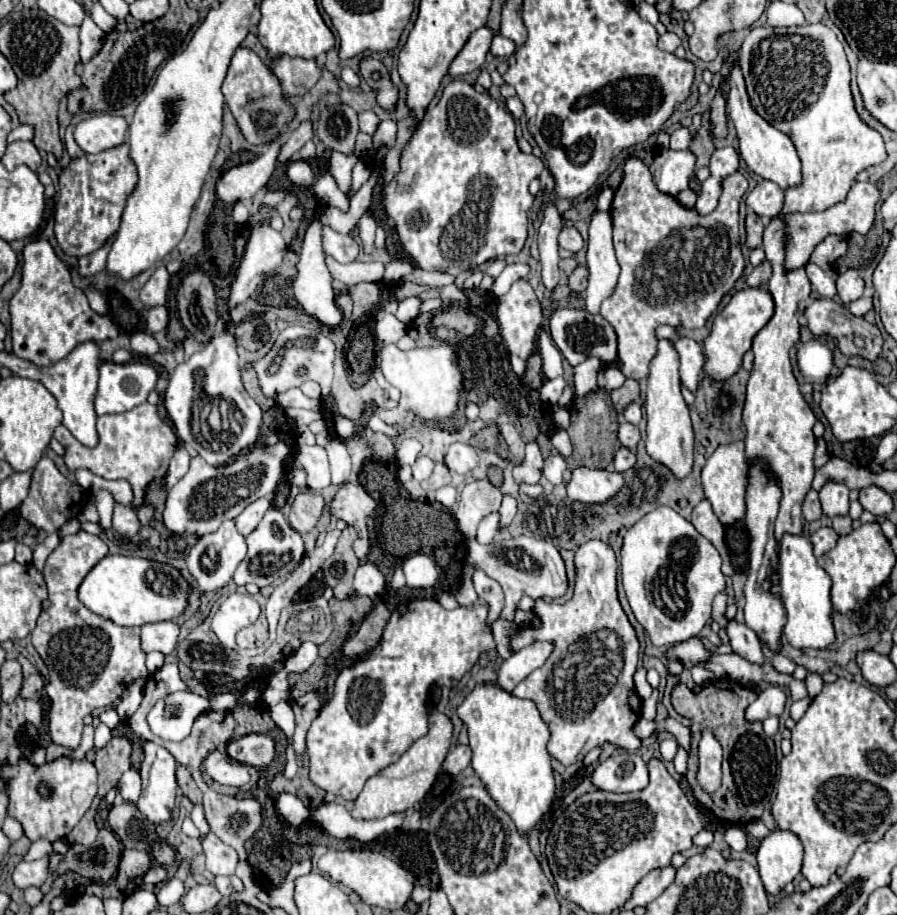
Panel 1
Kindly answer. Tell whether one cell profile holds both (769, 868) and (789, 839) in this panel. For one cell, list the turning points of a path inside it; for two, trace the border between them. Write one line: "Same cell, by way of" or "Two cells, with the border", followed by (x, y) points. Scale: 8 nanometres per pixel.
Same cell, by way of (780, 867)

